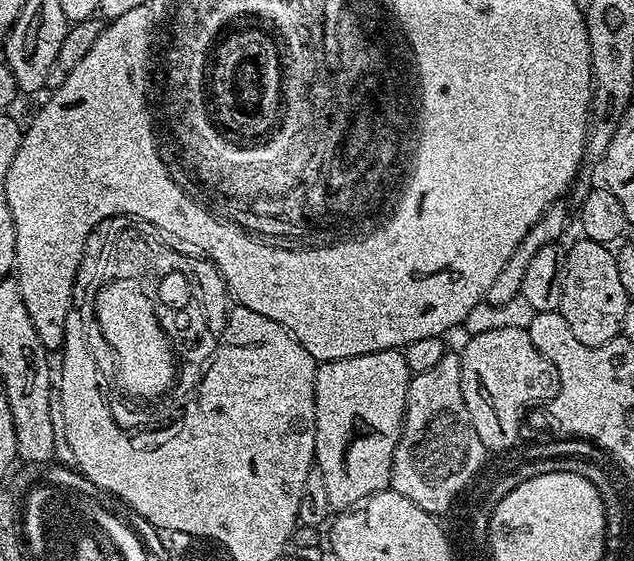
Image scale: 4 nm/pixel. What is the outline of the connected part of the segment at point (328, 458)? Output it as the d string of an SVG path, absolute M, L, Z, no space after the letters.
M400 349L380 350L370 354L360 354L354 358L340 358L334 362L322 362L317 367L315 376L315 466L323 472L324 483L327 484L327 495L332 509L344 512L370 498L372 494L378 494L390 485L393 476L393 457L395 448L401 439L401 426L405 423L405 401L407 400L407 388L411 375L407 368L407 360Z

